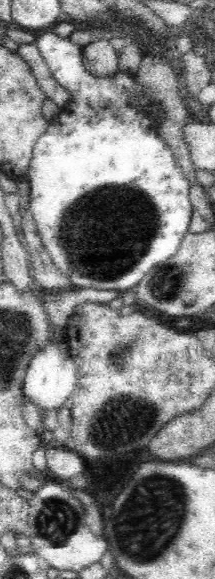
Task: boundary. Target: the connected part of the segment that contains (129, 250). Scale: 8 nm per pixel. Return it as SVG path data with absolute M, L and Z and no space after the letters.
M45 31L35 45L57 83L73 93L73 103L49 123L49 129L37 139L33 149L33 163L29 167L31 219L39 229L45 251L53 255L57 269L65 273L77 289L125 293L135 289L155 265L179 253L183 237L189 233L193 209L189 181L177 169L171 149L159 135L161 123L131 103L131 99L153 101L141 91L137 77L121 71L109 79L91 75L83 65L83 47L53 31Z

